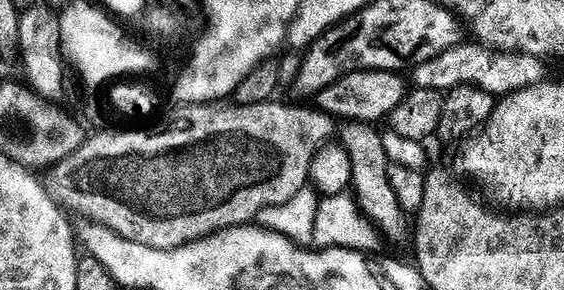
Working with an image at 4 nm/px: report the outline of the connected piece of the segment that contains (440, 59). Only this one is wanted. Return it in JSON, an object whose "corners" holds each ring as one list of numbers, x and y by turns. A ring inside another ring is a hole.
{"corners":[[461,43,436,56,434,60,415,66,412,71,415,81,413,84,420,89,435,89,443,93,463,84,476,85,492,96,505,97,518,90,538,87,547,80,547,62,541,57,524,52,490,50,478,43,472,45]]}

